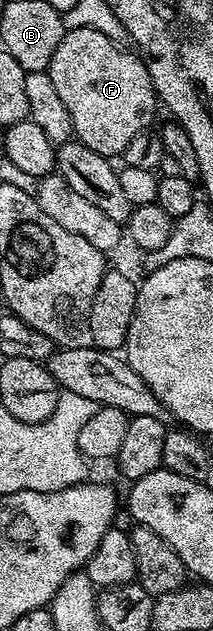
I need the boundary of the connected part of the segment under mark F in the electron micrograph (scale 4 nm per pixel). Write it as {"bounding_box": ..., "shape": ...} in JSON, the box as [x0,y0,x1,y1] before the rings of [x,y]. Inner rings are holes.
{"bounding_box":[48,28,160,158],"shape":[[[72,28],[56,46],[48,69],[56,94],[71,115],[77,143],[107,158],[121,157],[128,142],[153,125],[154,111],[160,108],[145,60],[126,51],[130,50],[113,44],[100,30]]]}

